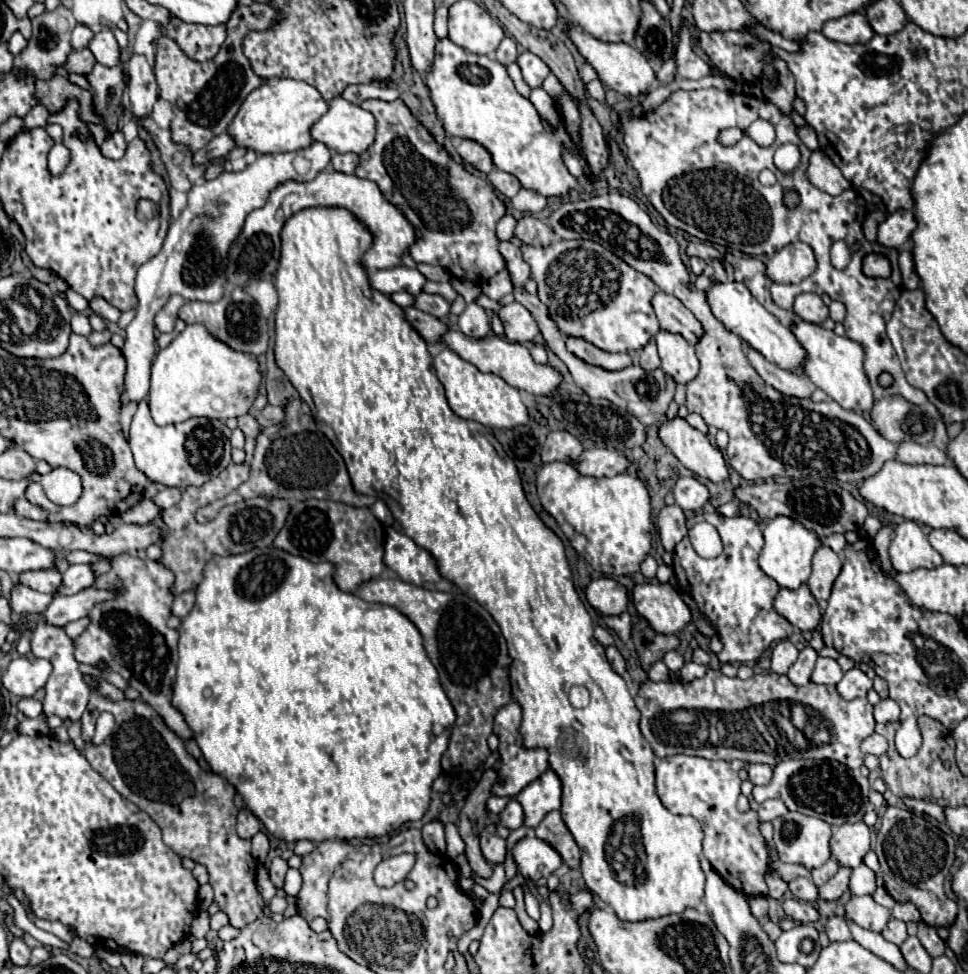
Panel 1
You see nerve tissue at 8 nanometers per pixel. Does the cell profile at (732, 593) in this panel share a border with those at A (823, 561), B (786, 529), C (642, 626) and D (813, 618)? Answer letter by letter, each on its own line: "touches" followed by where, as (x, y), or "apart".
A: apart
B: touches (760, 566)
C: apart
D: touches (778, 613)

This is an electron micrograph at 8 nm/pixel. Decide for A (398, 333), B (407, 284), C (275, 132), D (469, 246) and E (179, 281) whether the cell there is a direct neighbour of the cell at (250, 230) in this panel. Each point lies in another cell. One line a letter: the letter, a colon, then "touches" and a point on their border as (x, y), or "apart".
A: touches (327, 206)
B: touches (385, 268)
C: apart
D: touches (393, 204)
E: touches (258, 208)

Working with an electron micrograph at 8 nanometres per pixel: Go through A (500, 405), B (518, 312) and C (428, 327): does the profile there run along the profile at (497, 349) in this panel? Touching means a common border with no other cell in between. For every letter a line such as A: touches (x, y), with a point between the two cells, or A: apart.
A: touches (485, 372)
B: touches (516, 341)
C: touches (443, 335)

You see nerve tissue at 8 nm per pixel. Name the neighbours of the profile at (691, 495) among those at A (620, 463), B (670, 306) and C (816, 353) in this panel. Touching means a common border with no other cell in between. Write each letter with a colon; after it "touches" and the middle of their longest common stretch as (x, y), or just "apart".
A: apart
B: apart
C: apart

